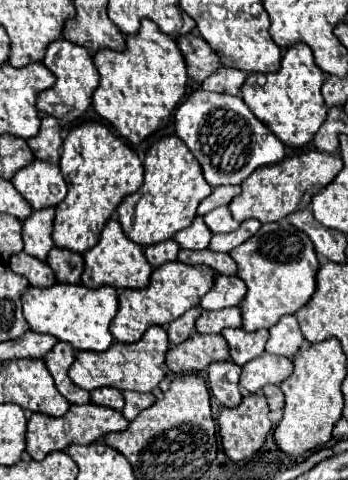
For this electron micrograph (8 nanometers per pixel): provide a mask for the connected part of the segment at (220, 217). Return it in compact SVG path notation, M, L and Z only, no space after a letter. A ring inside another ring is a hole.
M227 206L211 210L209 214L203 216L203 222L207 224L207 228L213 234L229 234L229 232L233 232L233 230L239 228L239 222L233 220L233 216L231 216L231 212L229 212Z

